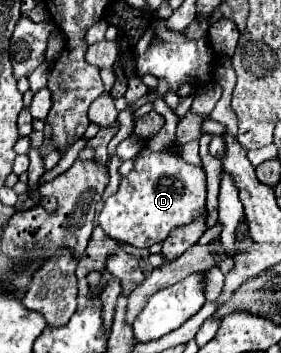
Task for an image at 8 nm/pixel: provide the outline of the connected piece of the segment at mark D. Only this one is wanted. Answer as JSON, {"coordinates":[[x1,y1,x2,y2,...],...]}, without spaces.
{"coordinates":[[144,147,140,151,138,161,136,161,134,169,130,171,128,179,124,177,124,181,120,181,118,193,104,203,104,209,98,215,98,225,112,239,118,239,122,243,130,243,136,247,150,247,158,241,164,241,174,227,194,221,204,209,206,209,206,175,204,175,204,169,186,163,182,157,176,155,174,149,156,153,156,151,150,151,148,147]]}

